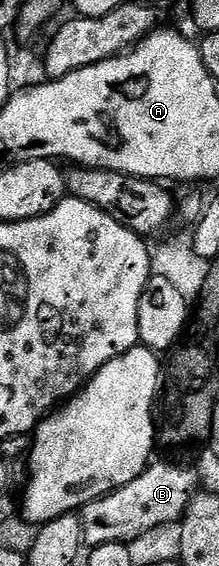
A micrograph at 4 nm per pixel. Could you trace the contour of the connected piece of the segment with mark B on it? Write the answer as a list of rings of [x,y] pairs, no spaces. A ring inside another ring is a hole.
[[[153,462],[148,470],[134,477],[130,485],[122,485],[118,490],[83,507],[79,516],[84,547],[91,549],[107,543],[130,544],[155,526],[179,524],[197,491],[196,475],[190,468],[179,467],[176,463]]]

